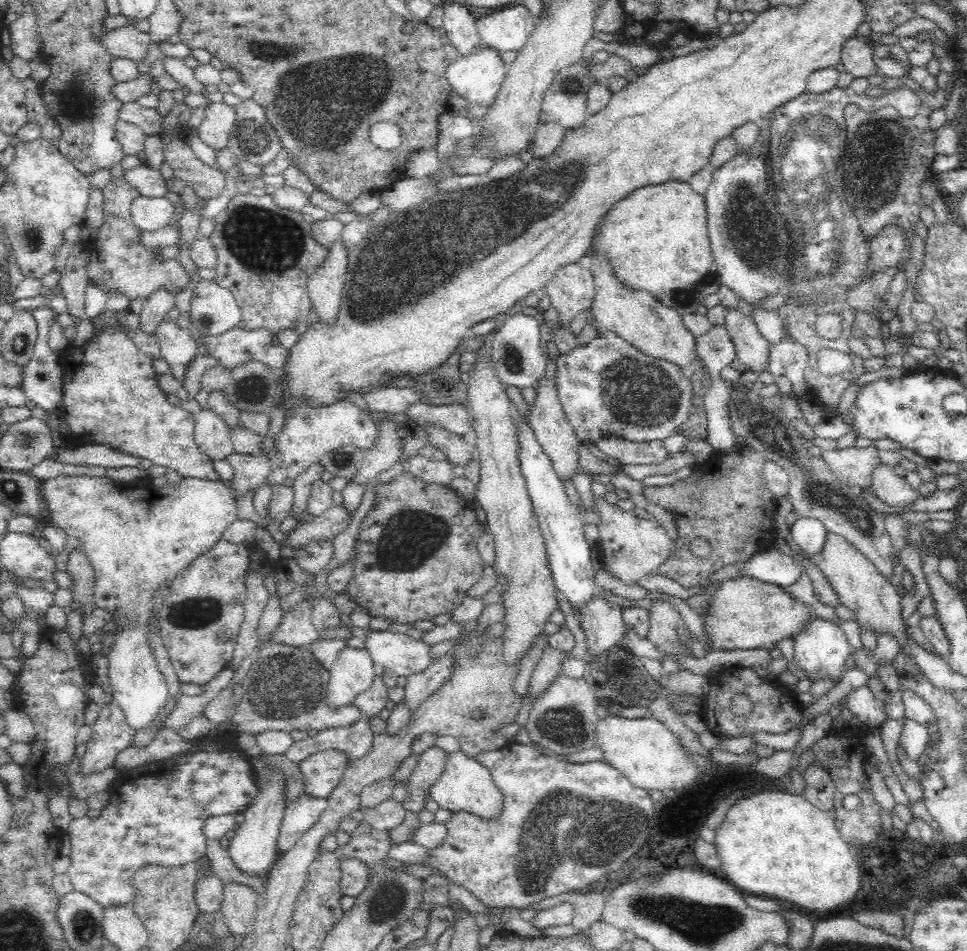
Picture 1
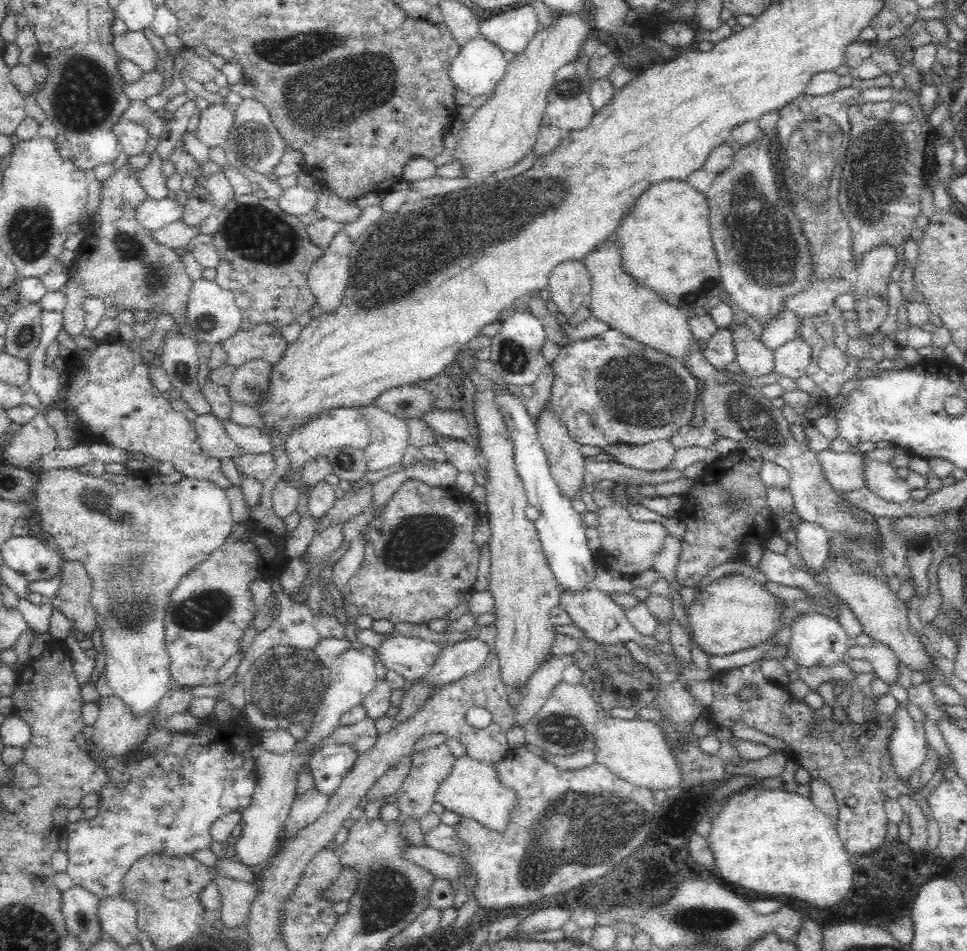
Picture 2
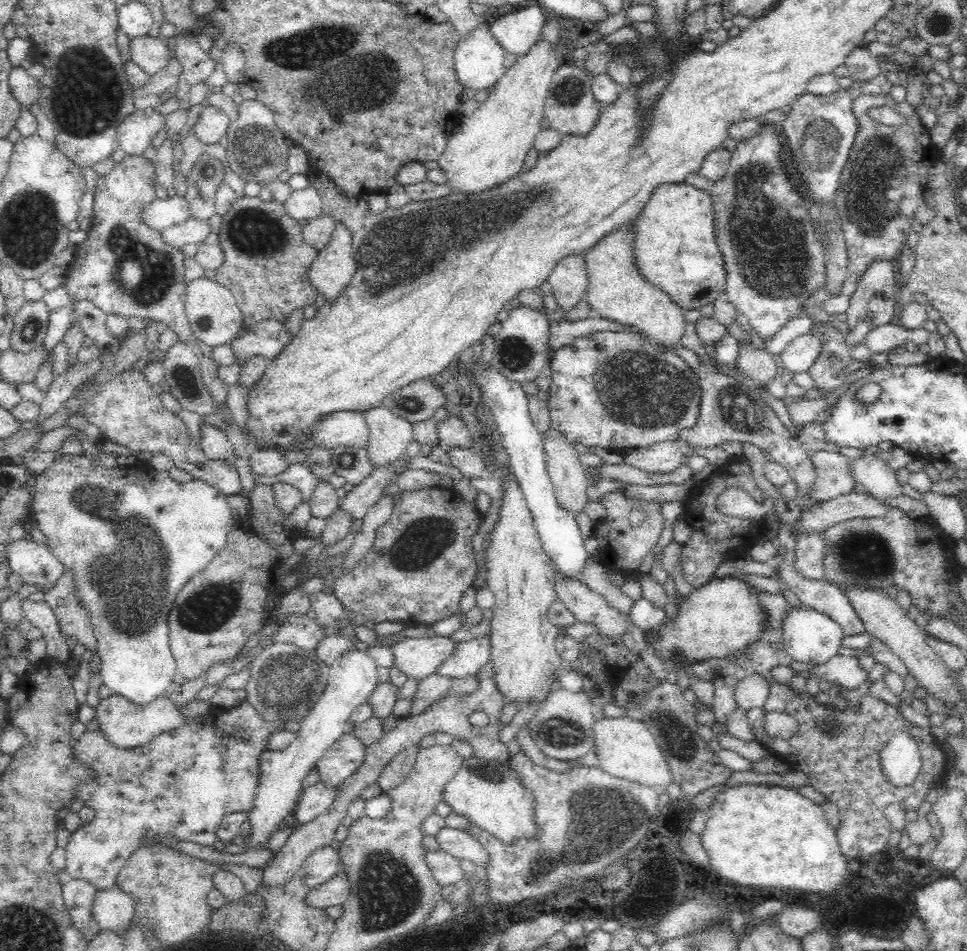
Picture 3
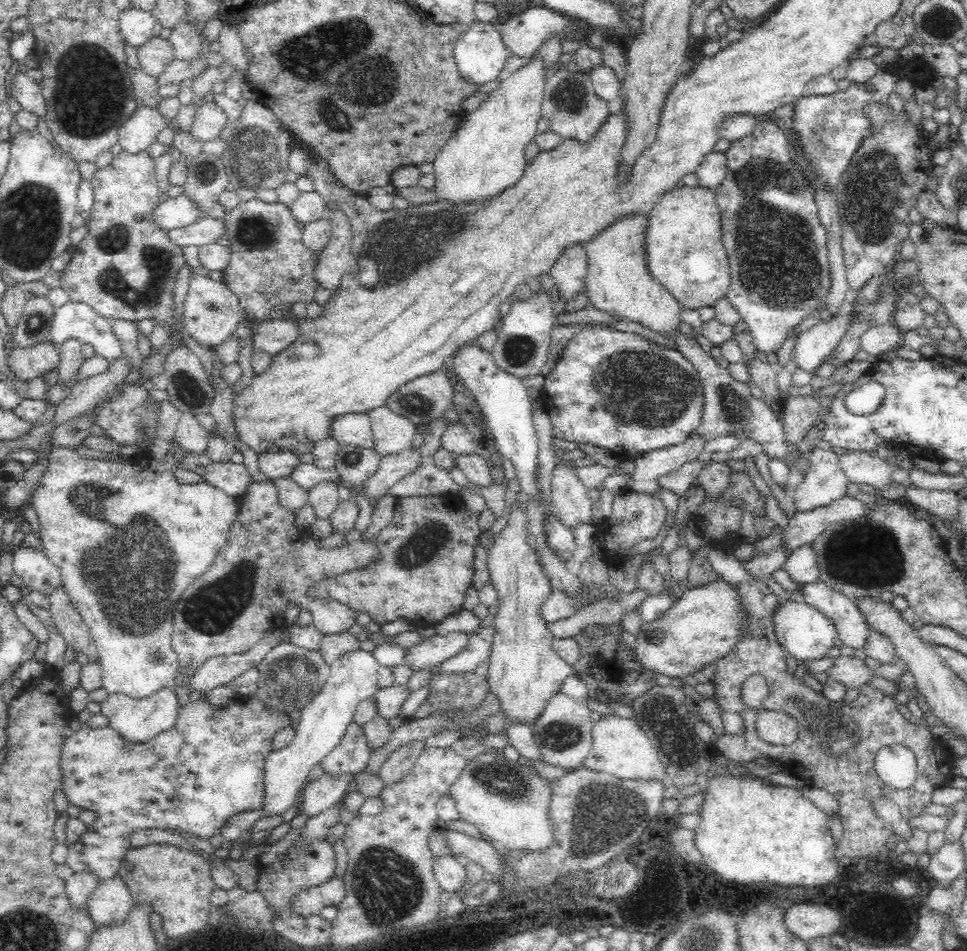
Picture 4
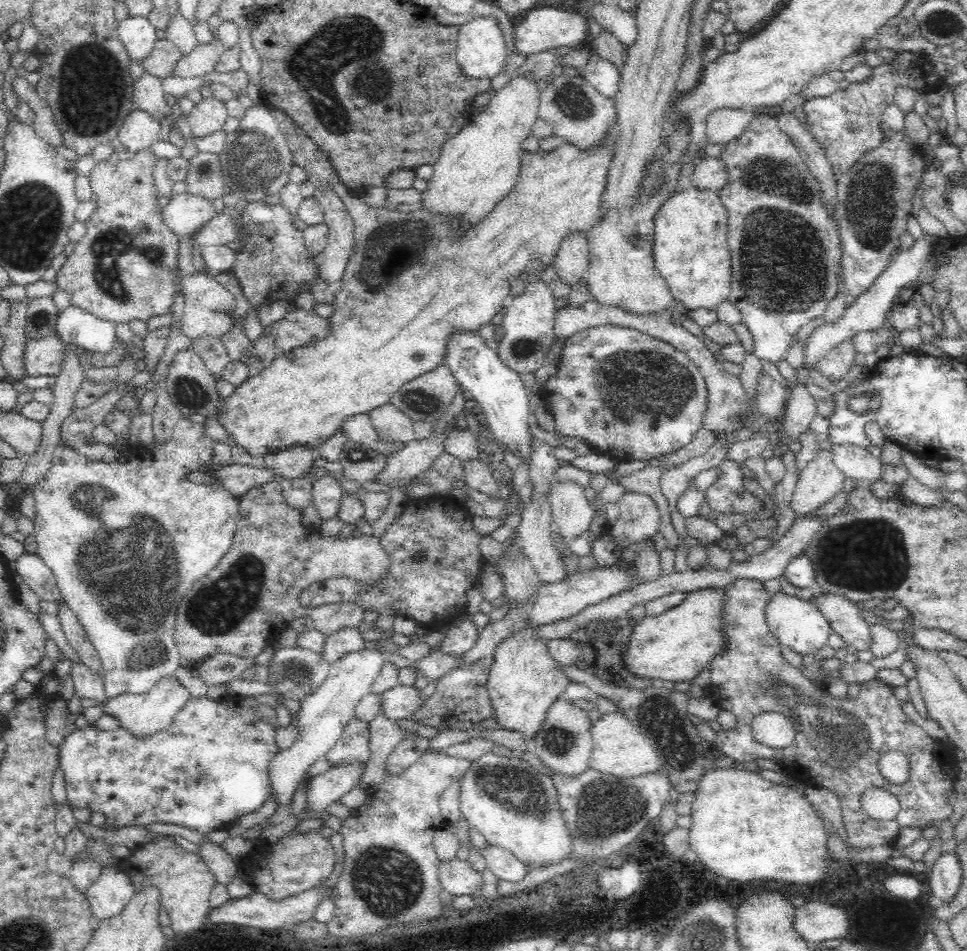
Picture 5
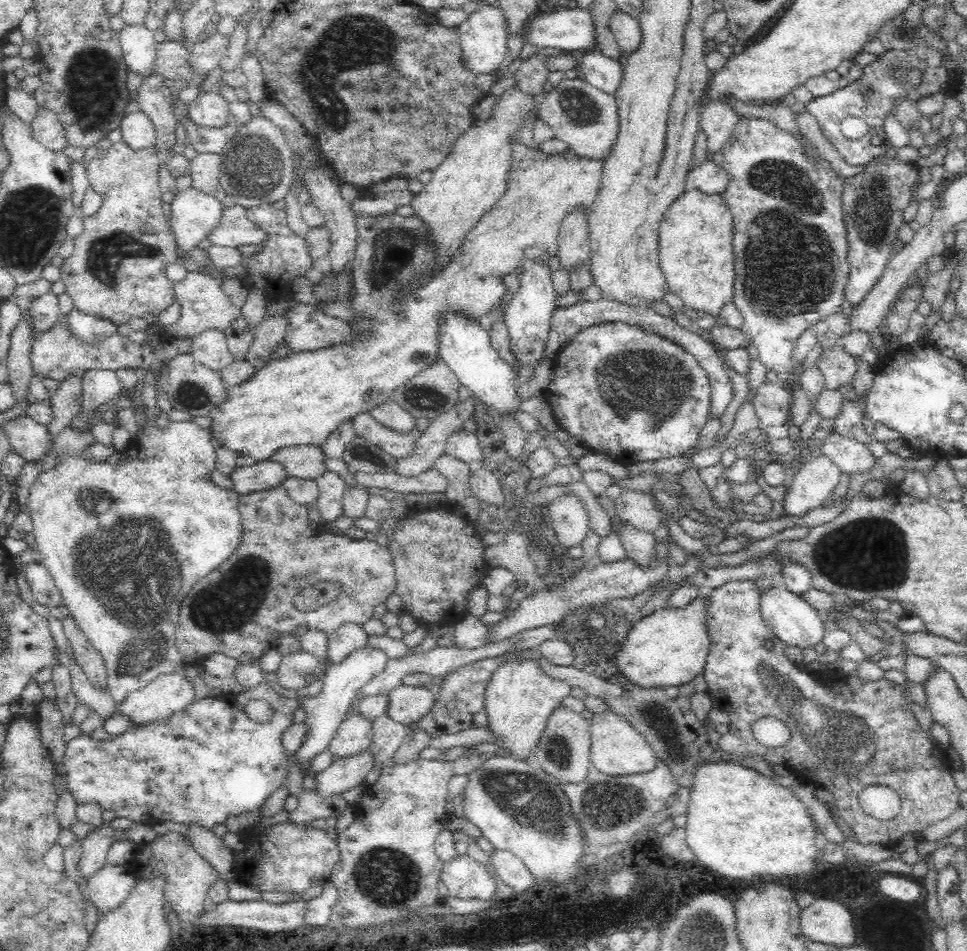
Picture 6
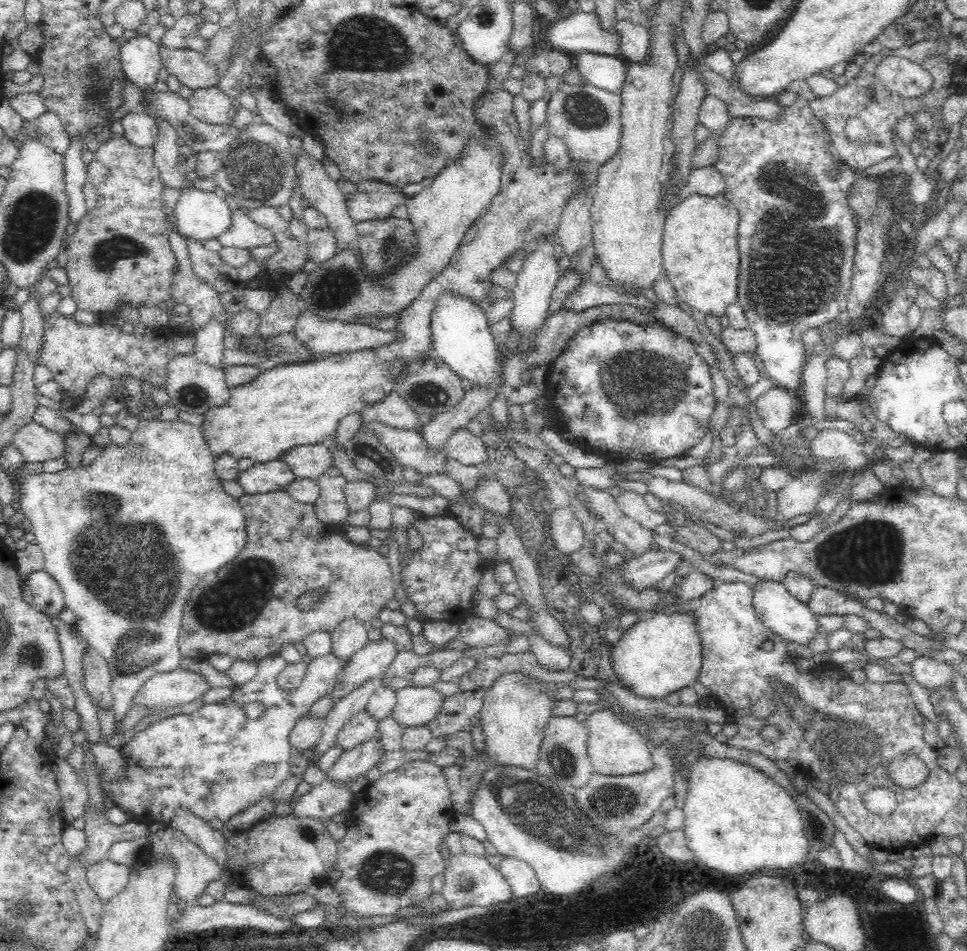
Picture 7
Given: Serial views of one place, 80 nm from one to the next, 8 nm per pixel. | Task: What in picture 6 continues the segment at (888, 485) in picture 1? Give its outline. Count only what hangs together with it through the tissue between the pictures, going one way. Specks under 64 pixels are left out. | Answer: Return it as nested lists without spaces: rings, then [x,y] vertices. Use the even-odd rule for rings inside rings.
[[[834,433],[824,441],[823,454],[829,456],[842,473],[870,476],[877,460],[866,445]]]

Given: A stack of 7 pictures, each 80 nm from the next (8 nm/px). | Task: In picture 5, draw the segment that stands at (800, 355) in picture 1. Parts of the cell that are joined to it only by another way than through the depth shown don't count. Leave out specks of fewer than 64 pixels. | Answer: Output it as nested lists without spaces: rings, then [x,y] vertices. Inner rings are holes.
[[[924,235],[919,240],[915,240],[914,245],[908,250],[898,249],[892,260],[886,265],[884,272],[876,277],[876,280],[868,288],[867,292],[860,294],[858,297],[850,300],[844,314],[834,320],[834,322],[825,322],[818,326],[802,340],[804,347],[804,363],[803,366],[811,369],[817,368],[818,361],[829,350],[832,350],[839,342],[850,338],[860,331],[878,330],[882,325],[887,324],[888,312],[892,308],[894,298],[898,295],[901,289],[914,285],[916,278],[920,276],[922,267],[926,265],[926,260],[932,252],[932,246],[938,242],[938,237]]]

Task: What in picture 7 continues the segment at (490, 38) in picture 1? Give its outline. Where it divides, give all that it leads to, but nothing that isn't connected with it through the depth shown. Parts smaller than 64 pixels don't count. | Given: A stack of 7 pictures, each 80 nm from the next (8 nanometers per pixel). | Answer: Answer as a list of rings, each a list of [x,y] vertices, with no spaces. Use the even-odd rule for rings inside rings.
[[[576,12],[551,23],[545,32],[546,42],[553,50],[572,55],[585,51],[614,57],[621,54],[617,31],[614,28],[610,32],[603,30],[598,16],[592,12]]]

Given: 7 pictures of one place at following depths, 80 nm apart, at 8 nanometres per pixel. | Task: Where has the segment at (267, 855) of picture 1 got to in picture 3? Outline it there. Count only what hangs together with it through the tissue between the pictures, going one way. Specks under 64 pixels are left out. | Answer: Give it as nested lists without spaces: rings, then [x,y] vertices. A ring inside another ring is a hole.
[[[356,648],[344,651],[330,666],[328,684],[323,695],[312,705],[308,714],[302,718],[300,728],[292,744],[279,751],[260,752],[260,778],[256,786],[254,804],[246,812],[250,832],[244,839],[244,848],[268,849],[268,841],[278,831],[283,820],[289,820],[291,813],[296,808],[302,789],[302,780],[315,768],[316,760],[334,744],[344,732],[352,728],[353,724],[348,721],[360,704],[366,703],[368,696],[374,692],[380,682],[377,675],[378,665],[368,653]]]

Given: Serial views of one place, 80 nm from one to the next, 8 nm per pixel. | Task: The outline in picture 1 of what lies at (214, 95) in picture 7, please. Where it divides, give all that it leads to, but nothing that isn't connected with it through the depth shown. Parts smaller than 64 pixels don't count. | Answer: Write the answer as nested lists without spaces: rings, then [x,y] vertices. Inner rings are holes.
[[[224,101],[209,103],[198,127],[200,139],[214,151],[228,148],[235,122],[236,111],[233,106]]]

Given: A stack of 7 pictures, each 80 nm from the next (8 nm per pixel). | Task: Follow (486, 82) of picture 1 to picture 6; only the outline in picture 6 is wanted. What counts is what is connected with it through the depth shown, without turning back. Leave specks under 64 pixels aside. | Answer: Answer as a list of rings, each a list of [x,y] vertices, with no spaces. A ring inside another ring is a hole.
[[[482,4],[477,12],[457,27],[463,66],[473,74],[486,74],[493,77],[500,71],[500,64],[507,53],[507,23],[503,11],[496,6]]]

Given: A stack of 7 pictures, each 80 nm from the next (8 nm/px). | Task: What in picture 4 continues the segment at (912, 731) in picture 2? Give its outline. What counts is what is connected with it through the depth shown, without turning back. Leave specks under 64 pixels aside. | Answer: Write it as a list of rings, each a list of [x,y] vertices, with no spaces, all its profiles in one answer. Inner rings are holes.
[[[901,742],[883,746],[875,756],[876,773],[889,787],[910,788],[918,776],[918,762],[913,750]]]

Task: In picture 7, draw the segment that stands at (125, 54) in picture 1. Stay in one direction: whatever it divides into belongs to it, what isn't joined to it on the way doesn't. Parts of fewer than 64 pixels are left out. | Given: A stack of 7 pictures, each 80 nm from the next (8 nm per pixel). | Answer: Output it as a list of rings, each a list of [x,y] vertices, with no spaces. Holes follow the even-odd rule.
[[[159,46],[160,61],[162,69],[166,69],[170,75],[174,75],[182,85],[189,89],[202,89],[217,87],[219,81],[217,66],[209,66],[203,60],[203,54],[186,48],[168,48]]]

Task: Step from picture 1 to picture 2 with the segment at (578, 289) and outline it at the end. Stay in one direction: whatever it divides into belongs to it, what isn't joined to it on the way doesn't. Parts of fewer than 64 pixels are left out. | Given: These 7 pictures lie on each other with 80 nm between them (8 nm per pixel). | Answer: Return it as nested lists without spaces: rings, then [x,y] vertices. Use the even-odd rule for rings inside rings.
[[[566,261],[552,269],[547,286],[558,312],[568,319],[580,308],[588,306],[592,279],[585,262]]]

